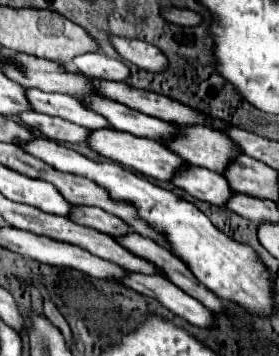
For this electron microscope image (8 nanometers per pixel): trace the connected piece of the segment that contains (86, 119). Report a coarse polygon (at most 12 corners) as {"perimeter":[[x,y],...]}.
{"perimeter":[[25,90],[31,110],[85,128],[111,128],[69,94]]}

